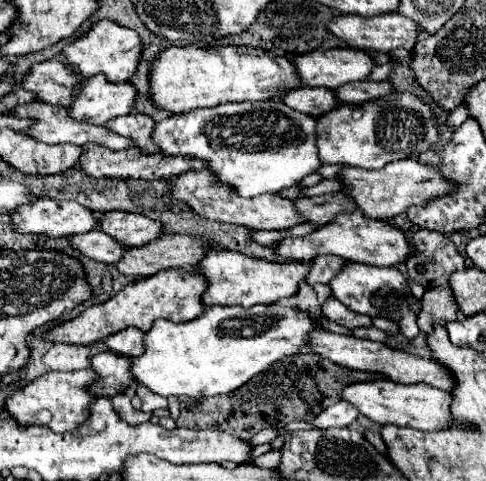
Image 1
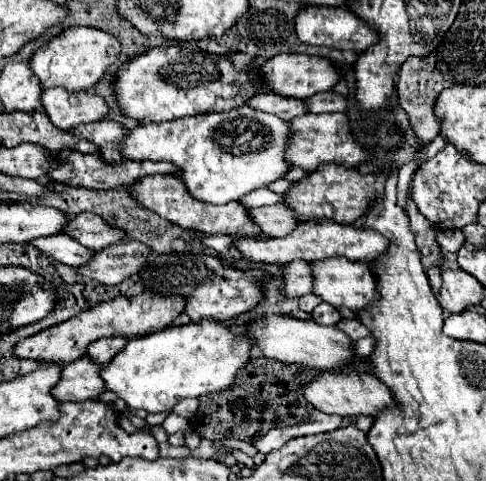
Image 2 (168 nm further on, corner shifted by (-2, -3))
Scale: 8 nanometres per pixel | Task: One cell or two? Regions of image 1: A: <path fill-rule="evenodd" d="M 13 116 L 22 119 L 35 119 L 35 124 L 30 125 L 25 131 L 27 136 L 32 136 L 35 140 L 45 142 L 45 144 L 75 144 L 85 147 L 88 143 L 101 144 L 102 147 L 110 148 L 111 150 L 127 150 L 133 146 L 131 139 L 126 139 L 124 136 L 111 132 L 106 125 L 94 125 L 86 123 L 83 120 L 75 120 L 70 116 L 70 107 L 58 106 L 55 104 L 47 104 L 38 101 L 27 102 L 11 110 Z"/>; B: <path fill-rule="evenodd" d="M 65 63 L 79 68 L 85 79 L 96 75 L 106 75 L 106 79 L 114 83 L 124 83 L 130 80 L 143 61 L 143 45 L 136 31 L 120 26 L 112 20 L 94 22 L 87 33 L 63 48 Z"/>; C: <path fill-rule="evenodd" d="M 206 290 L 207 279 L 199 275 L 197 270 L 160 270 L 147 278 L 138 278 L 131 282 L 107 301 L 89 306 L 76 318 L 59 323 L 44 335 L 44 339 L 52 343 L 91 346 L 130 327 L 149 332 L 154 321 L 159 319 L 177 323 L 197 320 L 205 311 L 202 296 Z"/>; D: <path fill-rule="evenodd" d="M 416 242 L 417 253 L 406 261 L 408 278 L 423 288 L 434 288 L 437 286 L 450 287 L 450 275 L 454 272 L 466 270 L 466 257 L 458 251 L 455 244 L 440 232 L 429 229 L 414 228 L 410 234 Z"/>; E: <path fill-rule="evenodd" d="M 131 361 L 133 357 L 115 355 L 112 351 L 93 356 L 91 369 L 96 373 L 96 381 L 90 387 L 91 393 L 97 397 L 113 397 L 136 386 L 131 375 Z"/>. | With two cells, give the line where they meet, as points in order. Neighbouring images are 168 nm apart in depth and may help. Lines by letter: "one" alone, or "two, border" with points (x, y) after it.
A: one
B: one
C: one
D: one
E: one

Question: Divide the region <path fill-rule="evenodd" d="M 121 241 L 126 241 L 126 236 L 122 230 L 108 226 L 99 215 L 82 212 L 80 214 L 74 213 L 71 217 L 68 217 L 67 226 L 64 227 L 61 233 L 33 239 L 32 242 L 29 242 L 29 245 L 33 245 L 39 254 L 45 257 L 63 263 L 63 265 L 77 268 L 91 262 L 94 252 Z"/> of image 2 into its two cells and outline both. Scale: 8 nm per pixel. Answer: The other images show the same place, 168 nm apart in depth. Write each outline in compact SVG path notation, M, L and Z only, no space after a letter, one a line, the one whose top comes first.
M90 212L74 213L71 217L68 217L67 226L61 233L68 235L83 247L94 252L114 243L126 241L126 236L122 230L108 226L99 215Z
M64 233L33 239L29 245L33 245L39 254L74 268L91 262L94 253Z

